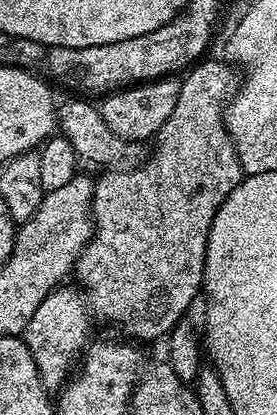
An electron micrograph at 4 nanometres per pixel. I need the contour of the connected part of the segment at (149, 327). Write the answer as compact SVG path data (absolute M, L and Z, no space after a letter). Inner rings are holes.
M199 61L185 75L187 78L181 79L176 108L156 135L158 147L155 150L153 147L146 161L135 170L111 169L94 183L94 237L78 257L77 285L84 291L97 321L99 318L119 326L127 339L139 343L165 339L170 329L187 317L186 309L193 304L197 294L199 297L204 286L202 277L212 220L220 204L228 200L244 177L224 117L236 74L225 61L206 61Z

